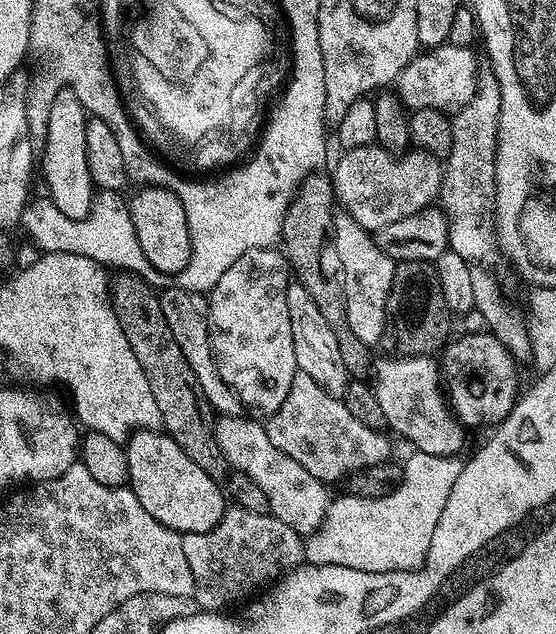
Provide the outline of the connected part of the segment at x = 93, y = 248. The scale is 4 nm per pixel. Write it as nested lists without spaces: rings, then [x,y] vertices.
[[[103,191],[97,192],[95,196],[92,198],[92,206],[90,207],[90,211],[84,216],[82,219],[78,219],[75,221],[74,219],[70,219],[66,215],[62,215],[60,211],[58,211],[58,207],[55,203],[52,202],[52,198],[47,195],[41,195],[41,197],[33,196],[31,200],[29,200],[28,206],[22,211],[22,215],[20,216],[20,224],[19,228],[21,230],[24,229],[24,233],[29,237],[27,239],[33,246],[37,249],[45,252],[45,253],[69,253],[70,255],[86,255],[86,259],[94,259],[98,264],[103,265],[108,269],[120,269],[116,271],[121,271],[133,276],[142,277],[145,281],[152,283],[155,282],[155,278],[157,279],[158,273],[150,266],[150,263],[147,261],[145,255],[143,255],[143,251],[140,247],[140,243],[138,243],[138,239],[136,237],[136,233],[134,231],[134,225],[132,225],[131,217],[129,216],[128,206],[125,203],[125,200],[122,198],[117,192],[111,191]]]

